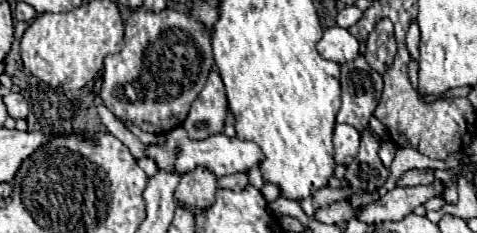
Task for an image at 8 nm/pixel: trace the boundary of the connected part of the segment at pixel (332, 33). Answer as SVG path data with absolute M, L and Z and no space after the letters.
M333 26L325 30L323 38L317 44L317 50L325 60L343 64L359 56L359 42L349 34L349 30Z

